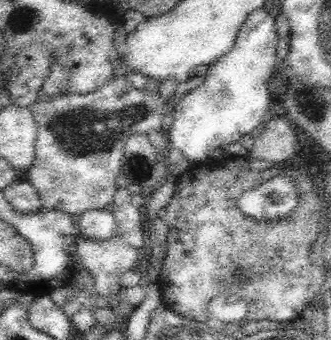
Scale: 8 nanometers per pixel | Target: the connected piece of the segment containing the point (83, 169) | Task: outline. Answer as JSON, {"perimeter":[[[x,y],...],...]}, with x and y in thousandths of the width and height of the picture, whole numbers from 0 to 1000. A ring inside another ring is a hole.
{"perimeter":[[[344,221],[299,265],[257,276],[190,274],[148,300],[106,300],[85,324],[112,359],[112,409],[103,471],[82,503],[82,535],[112,562],[136,618],[187,618],[199,626],[251,629],[266,618],[335,609],[353,559],[350,526],[366,512],[366,465],[381,412],[408,394],[450,397],[495,388],[492,350],[511,329],[517,285],[486,288],[477,265],[414,265],[381,221]]]}

